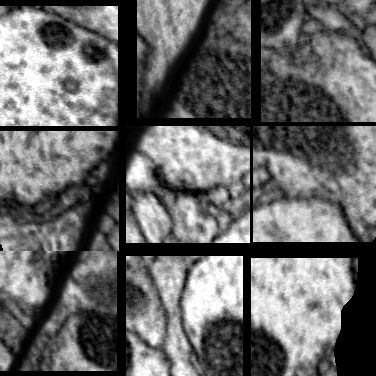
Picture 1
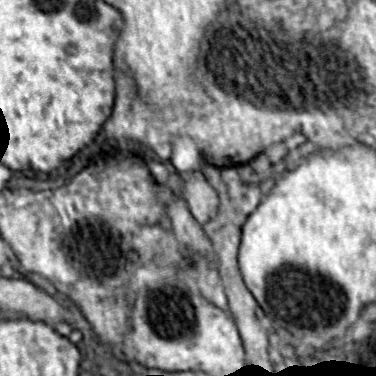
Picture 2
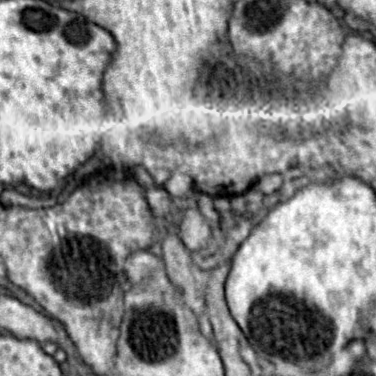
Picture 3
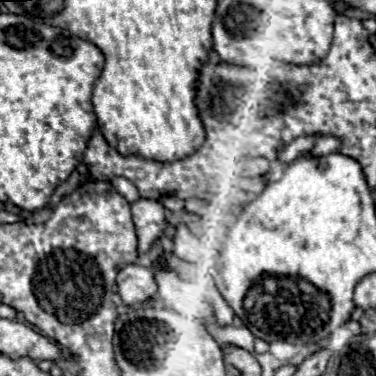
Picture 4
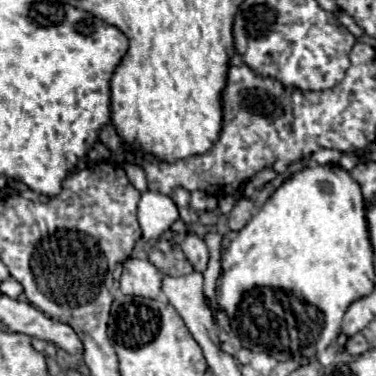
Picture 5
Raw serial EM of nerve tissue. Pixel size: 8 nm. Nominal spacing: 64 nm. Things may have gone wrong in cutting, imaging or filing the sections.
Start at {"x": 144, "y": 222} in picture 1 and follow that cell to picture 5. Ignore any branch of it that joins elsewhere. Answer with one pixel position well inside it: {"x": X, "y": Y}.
{"x": 193, "y": 246}

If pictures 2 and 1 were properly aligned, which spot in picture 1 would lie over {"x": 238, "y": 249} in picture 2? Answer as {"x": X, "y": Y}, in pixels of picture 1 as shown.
{"x": 181, "y": 292}

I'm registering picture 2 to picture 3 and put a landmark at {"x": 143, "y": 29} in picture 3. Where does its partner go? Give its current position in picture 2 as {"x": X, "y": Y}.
{"x": 152, "y": 4}

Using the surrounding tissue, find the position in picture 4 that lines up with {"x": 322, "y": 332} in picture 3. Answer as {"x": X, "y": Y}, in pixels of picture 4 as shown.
{"x": 319, "y": 313}

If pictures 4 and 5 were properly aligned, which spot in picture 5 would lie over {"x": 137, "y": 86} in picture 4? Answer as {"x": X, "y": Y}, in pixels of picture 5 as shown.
{"x": 156, "y": 75}

